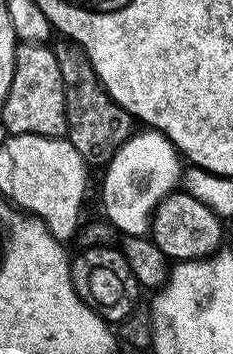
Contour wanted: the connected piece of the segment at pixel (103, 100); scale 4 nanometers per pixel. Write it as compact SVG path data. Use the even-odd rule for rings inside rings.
M61 38L58 41L58 44L52 45L52 50L59 62L59 74L63 82L67 138L90 165L100 165L108 161L124 140L134 135L135 121L127 110L120 108L107 94L85 52L68 39Z

